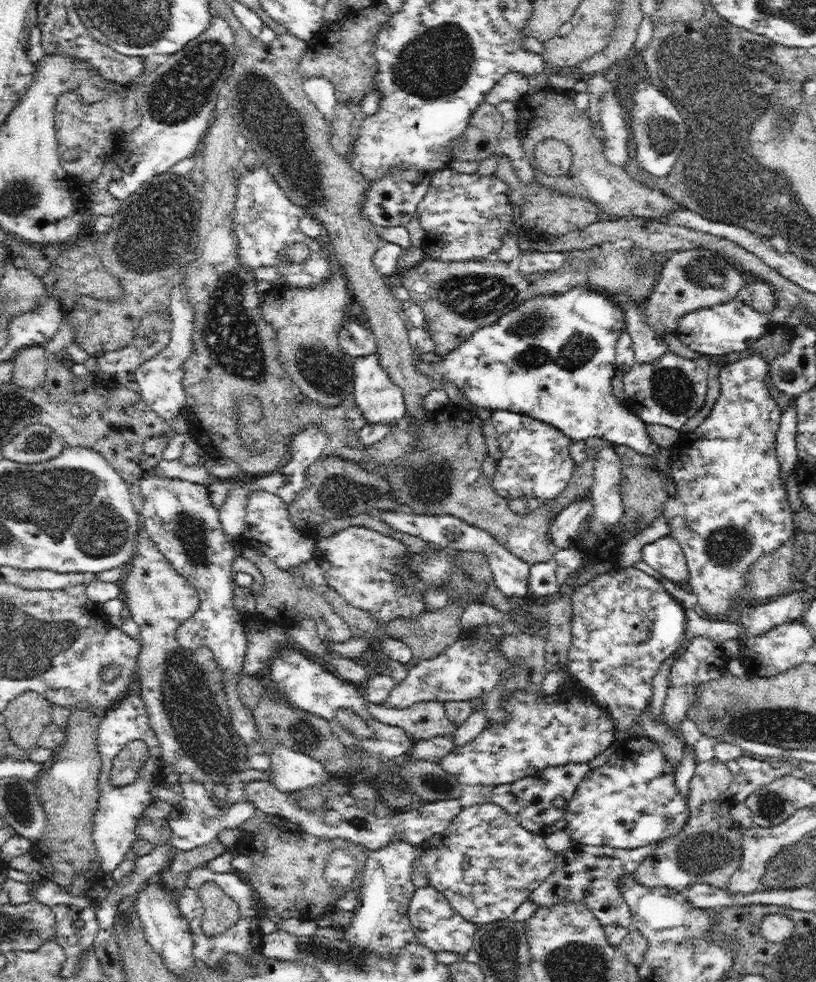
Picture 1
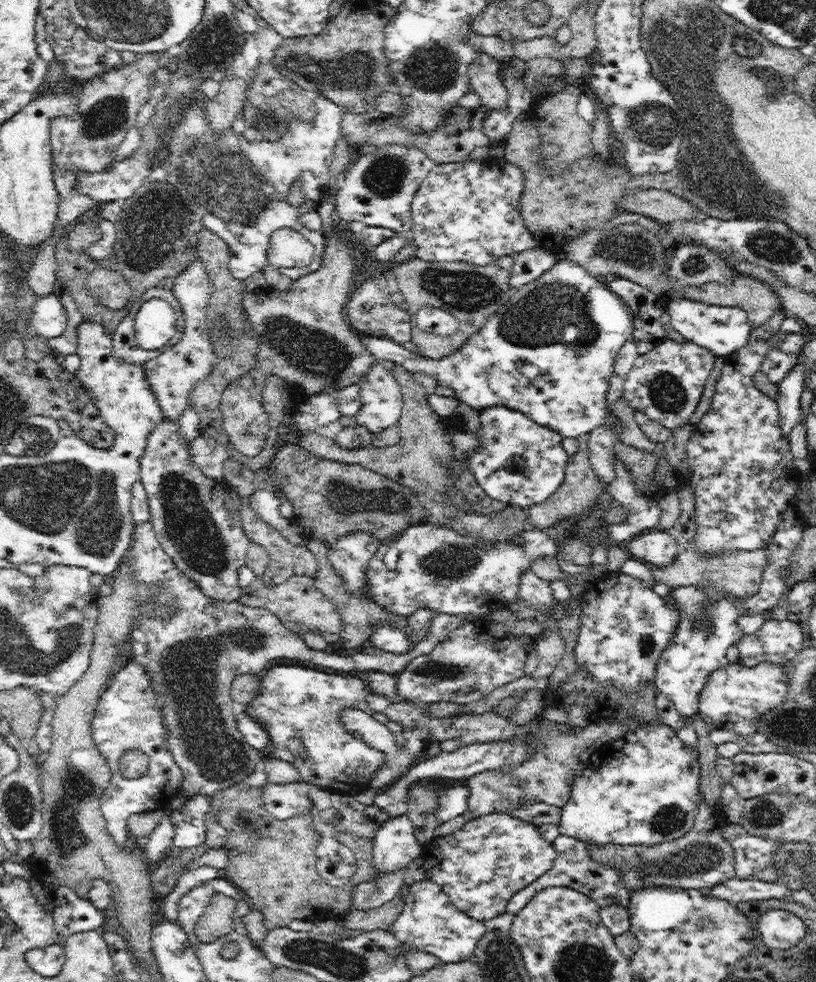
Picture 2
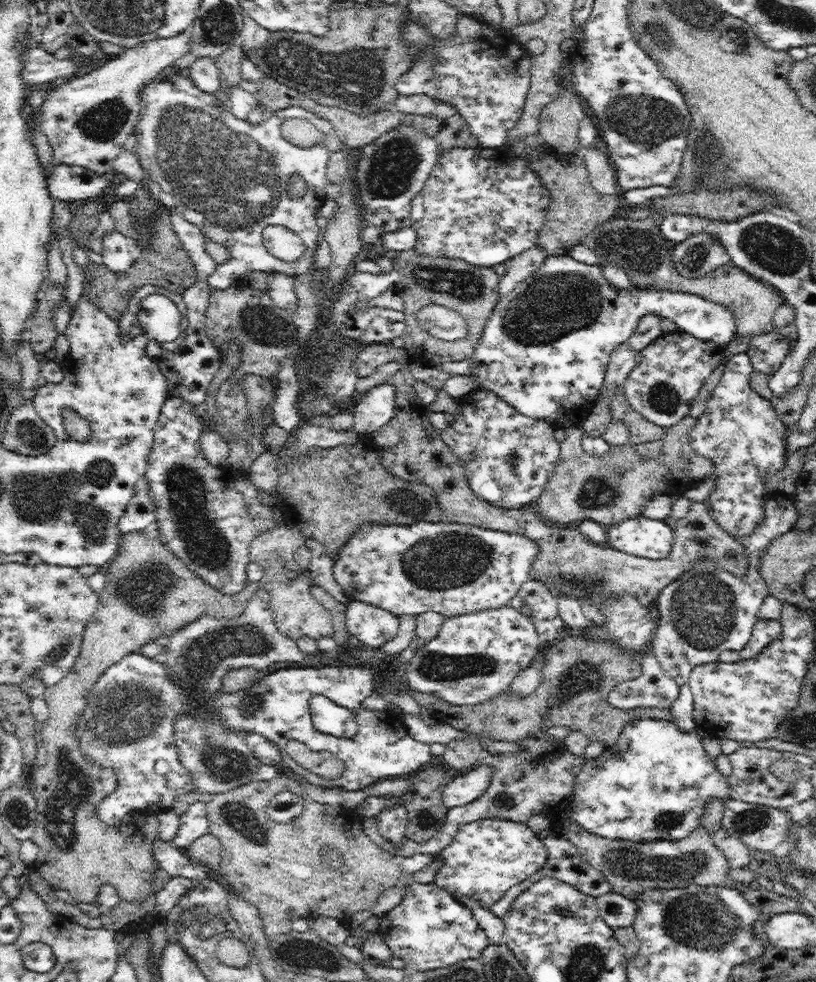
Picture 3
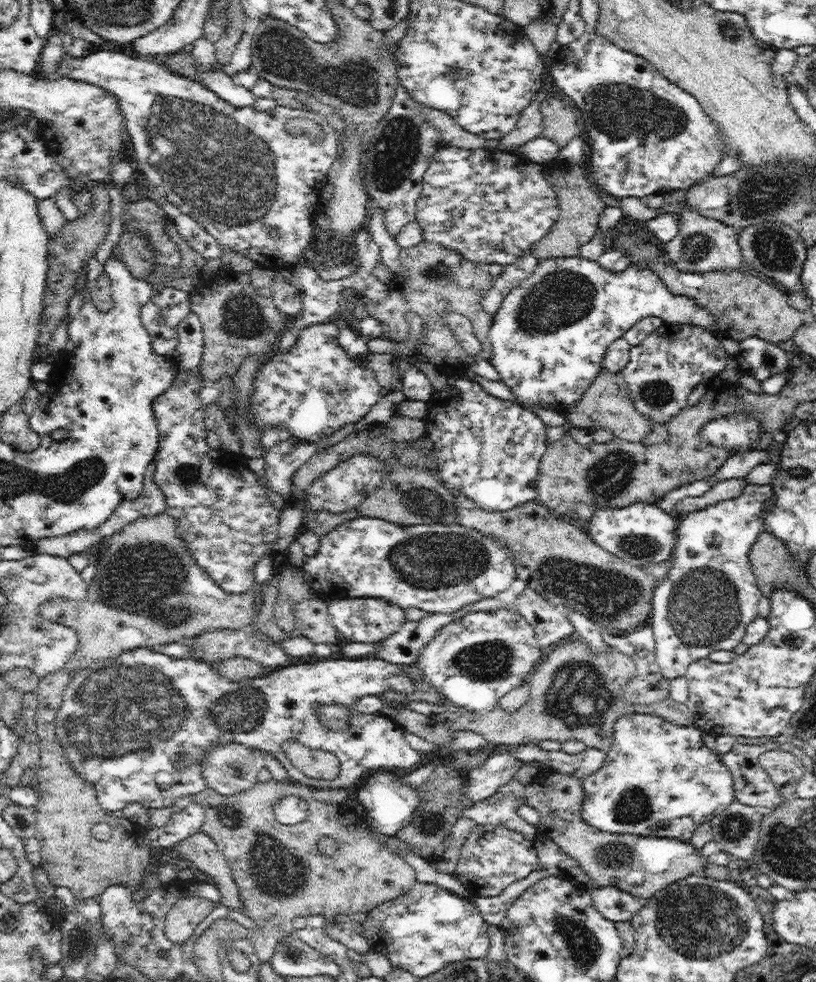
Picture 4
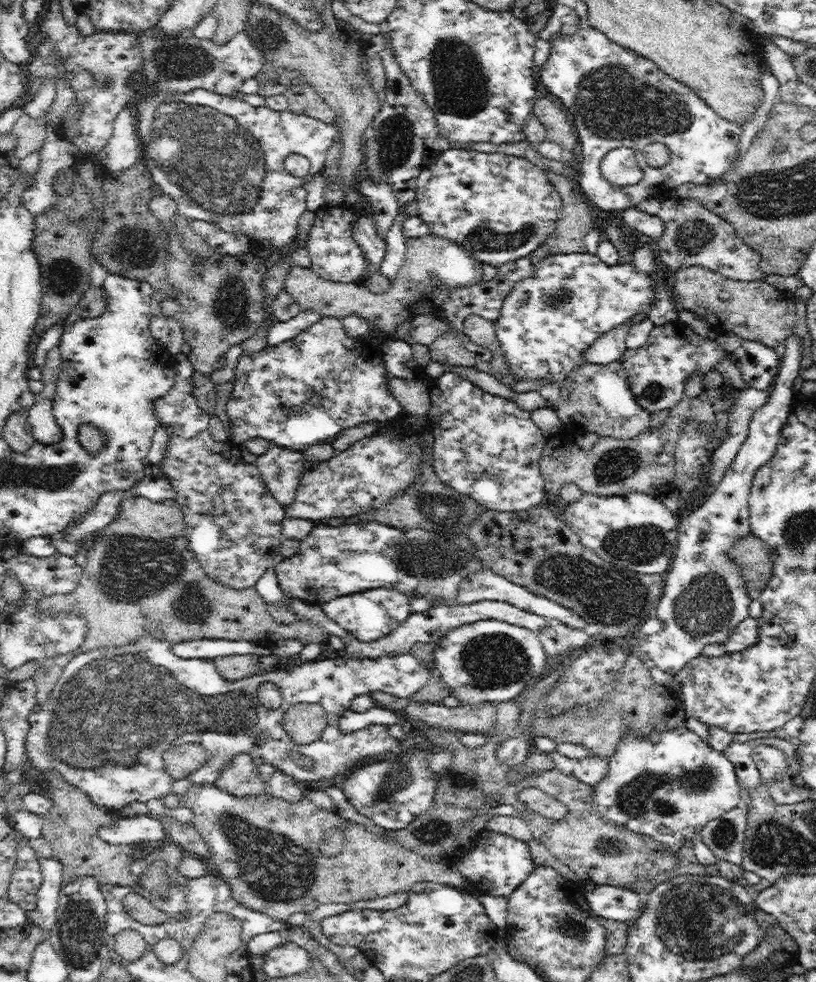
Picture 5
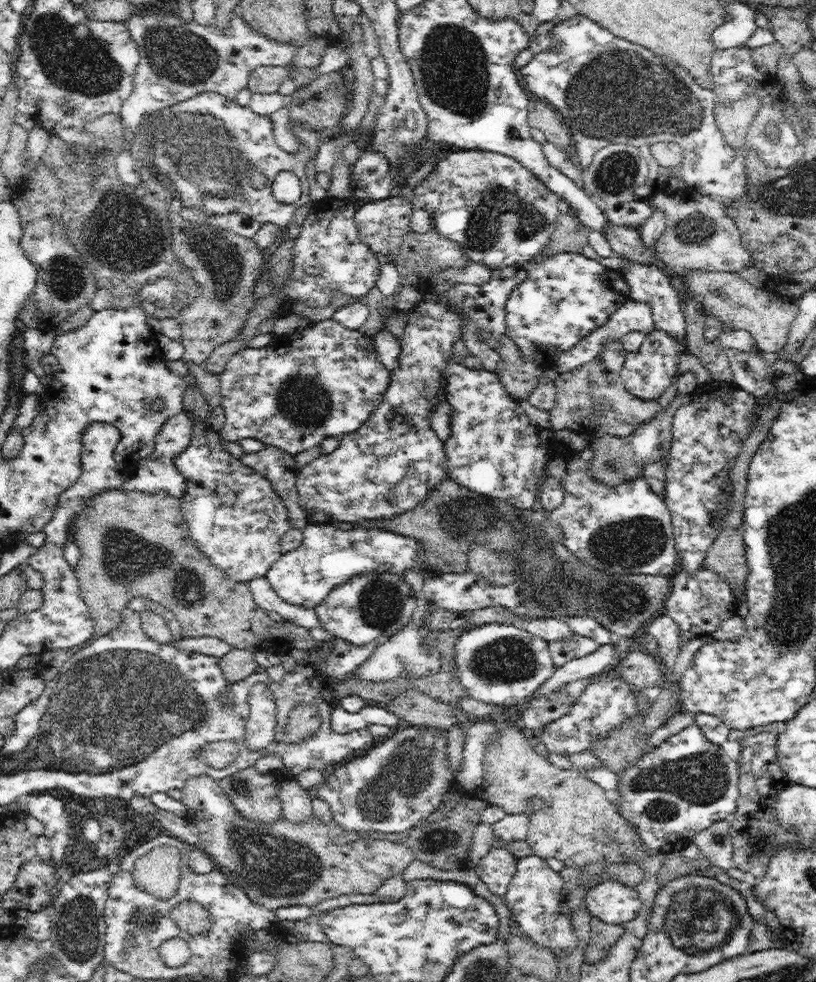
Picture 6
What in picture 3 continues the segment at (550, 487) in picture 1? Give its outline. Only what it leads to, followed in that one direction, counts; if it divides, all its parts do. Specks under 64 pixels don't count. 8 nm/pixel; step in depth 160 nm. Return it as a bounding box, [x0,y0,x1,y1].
[440,389,560,509]

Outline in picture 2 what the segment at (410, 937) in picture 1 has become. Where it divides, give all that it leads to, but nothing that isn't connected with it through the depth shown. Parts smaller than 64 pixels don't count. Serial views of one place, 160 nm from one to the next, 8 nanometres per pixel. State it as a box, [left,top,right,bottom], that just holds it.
[372,814,423,877]

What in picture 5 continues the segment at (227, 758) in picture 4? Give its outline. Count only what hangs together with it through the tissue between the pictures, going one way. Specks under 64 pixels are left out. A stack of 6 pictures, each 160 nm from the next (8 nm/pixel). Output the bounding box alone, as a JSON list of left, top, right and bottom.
[214,754,267,797]

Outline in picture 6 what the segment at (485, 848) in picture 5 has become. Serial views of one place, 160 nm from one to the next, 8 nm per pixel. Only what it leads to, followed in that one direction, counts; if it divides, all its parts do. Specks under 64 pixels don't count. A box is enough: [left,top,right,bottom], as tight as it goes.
[474,839,518,898]

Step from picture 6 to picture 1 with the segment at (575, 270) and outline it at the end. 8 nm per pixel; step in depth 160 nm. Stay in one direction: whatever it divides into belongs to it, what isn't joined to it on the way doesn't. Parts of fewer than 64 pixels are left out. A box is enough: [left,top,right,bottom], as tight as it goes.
[339,284,771,457]

